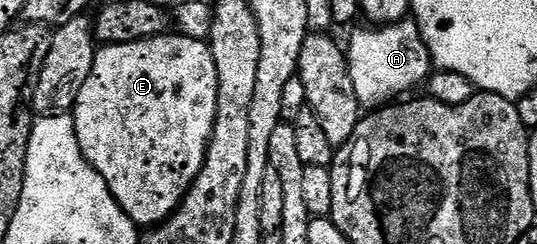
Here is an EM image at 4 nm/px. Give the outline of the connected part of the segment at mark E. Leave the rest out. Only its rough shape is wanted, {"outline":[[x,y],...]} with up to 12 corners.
{"outline":[[208,42],[101,45],[74,107],[84,159],[140,228],[204,163]]}

